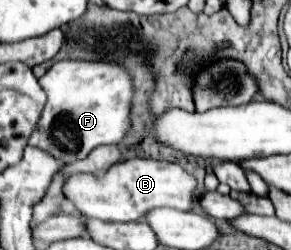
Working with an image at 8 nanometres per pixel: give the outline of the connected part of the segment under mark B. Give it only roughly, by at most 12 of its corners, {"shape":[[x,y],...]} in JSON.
{"shape":[[121,160],[71,174],[63,194],[103,222],[187,212],[195,178],[179,164]]}

